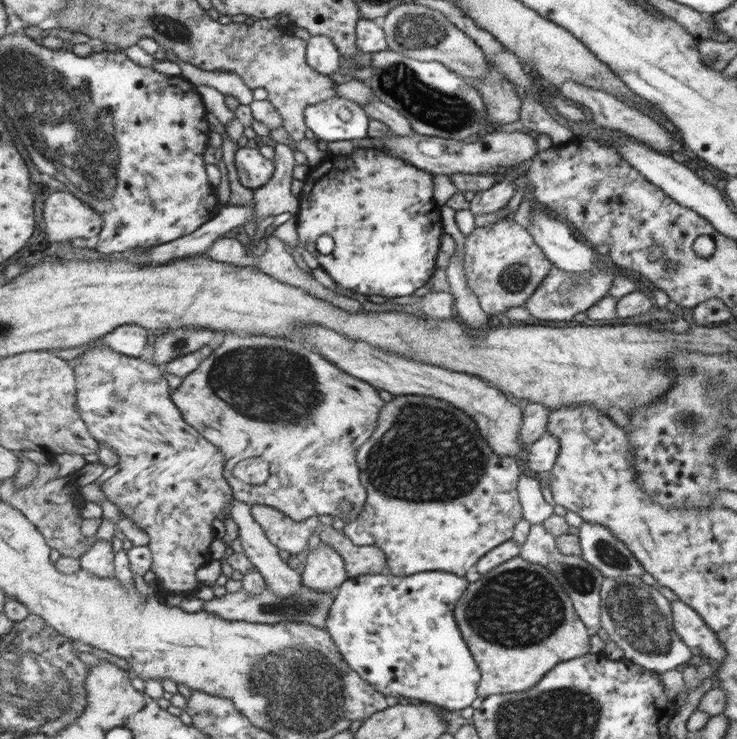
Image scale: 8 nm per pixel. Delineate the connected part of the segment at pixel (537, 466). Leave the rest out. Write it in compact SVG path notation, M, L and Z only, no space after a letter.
M545 432L537 441L528 445L524 466L528 474L536 474L551 471L559 450L559 441L551 434Z

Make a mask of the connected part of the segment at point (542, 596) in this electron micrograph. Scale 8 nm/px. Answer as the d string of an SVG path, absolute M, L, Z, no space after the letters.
M513 557L468 583L467 594L462 595L463 602L459 602L459 610L455 610L455 618L459 618L458 629L463 630L462 637L467 638L466 645L481 671L477 693L483 699L496 694L522 693L535 686L555 664L589 652L588 628L578 618L562 583L547 567Z

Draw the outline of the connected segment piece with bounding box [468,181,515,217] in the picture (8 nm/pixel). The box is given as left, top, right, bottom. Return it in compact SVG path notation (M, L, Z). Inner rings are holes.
M507 181L497 182L495 186L490 186L487 190L477 191L468 202L468 209L473 217L478 214L495 212L509 202L514 190L515 186Z

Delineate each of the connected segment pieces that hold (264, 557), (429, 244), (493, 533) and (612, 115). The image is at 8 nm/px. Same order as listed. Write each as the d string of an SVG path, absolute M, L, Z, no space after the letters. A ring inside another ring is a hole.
M239 500L231 503L230 518L238 525L238 539L244 547L244 553L253 561L258 571L264 576L268 587L281 598L293 598L302 587L302 574L289 567L287 561L279 556L279 548L266 536L266 531L251 514L252 506Z
M355 146L352 153L347 155L329 155L307 173L303 183L297 213L300 244L312 254L337 286L365 296L376 294L395 298L409 296L433 274L441 224L439 210L431 200L431 174L397 155ZM323 234L331 236L334 242L333 249L327 255L315 249L315 242Z
M393 395L392 399L383 405L379 413L379 430L371 435L371 442L367 446L359 448L359 468L363 470L363 486L367 486L367 506L363 506L363 514L357 515L351 522L344 523L342 534L355 546L375 546L383 551L387 558L387 571L393 575L407 576L427 571L443 571L456 575L464 575L473 564L477 564L485 554L490 553L495 546L509 541L513 526L517 520L521 520L521 508L517 502L515 484L519 478L517 464L513 456L502 456L488 445L482 438L474 419L465 411L445 402L440 398L427 398L427 396Z
M570 80L563 82L558 89L554 89L554 92L578 106L586 106L589 108L593 123L595 123L597 127L621 131L621 133L625 133L627 137L631 137L633 140L643 143L655 151L669 153L669 146L673 144L673 138L671 138L670 134L650 117L633 107L629 107L613 95L607 94L602 90L593 90L588 86L583 86L582 84L571 82Z

